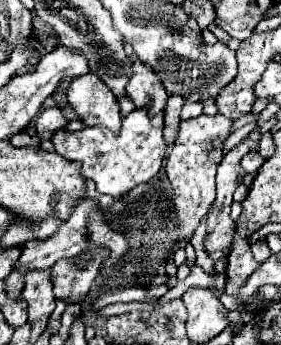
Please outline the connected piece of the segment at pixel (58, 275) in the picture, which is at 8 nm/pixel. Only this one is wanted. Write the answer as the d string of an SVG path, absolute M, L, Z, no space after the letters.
M63 259L59 261L59 265L55 263L51 267L55 297L65 301L67 305L83 303L91 291L95 277L99 275L99 269L95 269L95 265L91 265L91 269L75 269L75 261L79 259Z

